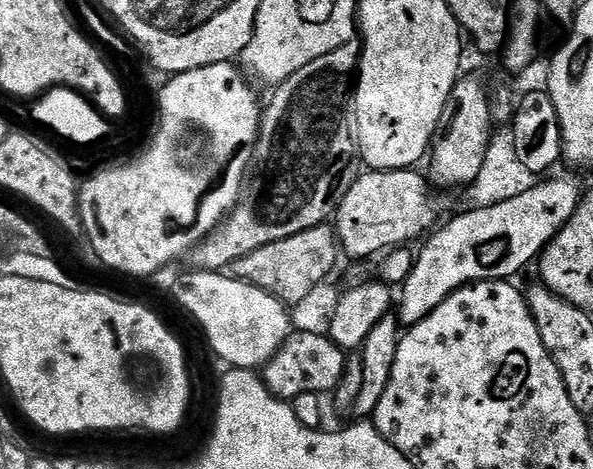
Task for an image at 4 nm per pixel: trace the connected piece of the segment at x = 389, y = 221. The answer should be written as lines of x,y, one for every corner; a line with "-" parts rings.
415,168
411,169
382,169
379,171
364,171
361,172
360,176
357,177
356,181
350,187
350,191
346,193
344,198
342,199
342,203
338,208
336,208
336,212
334,214
334,228
336,231
337,238
340,243
341,250
345,254
348,253
352,257
372,257
377,253
377,255
383,254
385,251
391,251
397,247
408,247
413,243
411,241
419,242
421,238
425,235
431,234
433,230
437,228
438,220
436,221
436,197
437,194
435,192
428,193
428,189
430,190
429,182
426,180
425,174
424,177
417,171

